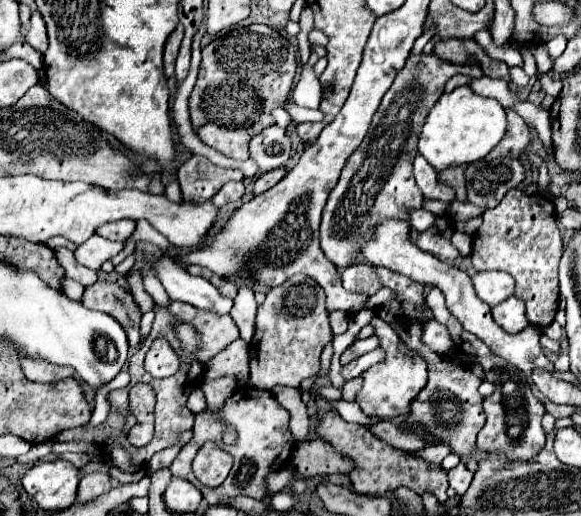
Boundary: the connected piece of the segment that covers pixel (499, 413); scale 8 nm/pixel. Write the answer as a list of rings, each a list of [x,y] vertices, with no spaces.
[[[432,288],[426,296],[426,302],[432,308],[434,318],[450,330],[454,344],[458,348],[462,348],[462,352],[466,352],[466,354],[476,354],[480,366],[486,372],[486,380],[496,386],[494,394],[484,400],[484,412],[486,412],[488,420],[486,420],[486,426],[478,434],[478,442],[476,442],[478,450],[486,450],[486,452],[502,450],[506,456],[512,456],[512,458],[534,458],[544,448],[544,430],[542,430],[540,422],[542,422],[542,416],[546,410],[544,410],[542,402],[532,394],[530,384],[526,382],[526,376],[522,376],[522,372],[516,366],[512,366],[510,362],[496,356],[480,338],[476,338],[474,334],[470,334],[462,328],[462,324],[448,312],[444,294],[440,288]]]

